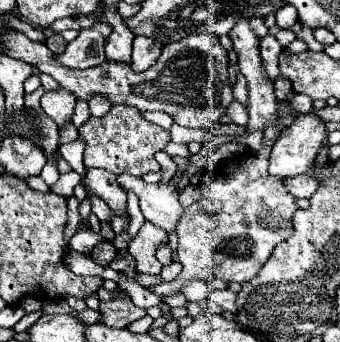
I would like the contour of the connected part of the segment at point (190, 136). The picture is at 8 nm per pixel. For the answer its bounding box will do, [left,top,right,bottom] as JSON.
[171,125,207,143]

